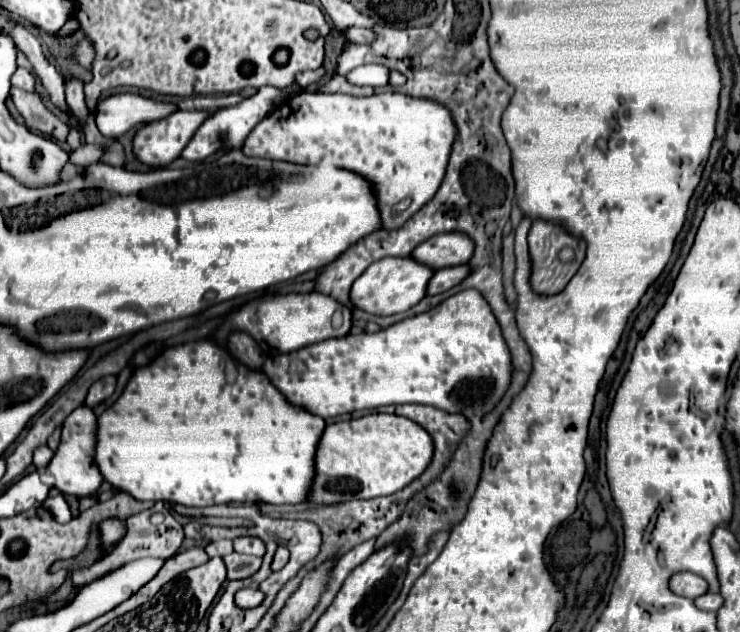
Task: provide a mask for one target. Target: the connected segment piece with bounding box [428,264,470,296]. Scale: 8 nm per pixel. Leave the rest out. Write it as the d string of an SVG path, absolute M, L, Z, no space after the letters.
M462 264L462 266L450 266L446 270L436 270L430 284L428 284L428 294L434 296L434 294L440 294L440 292L446 292L454 286L458 286L458 282L462 282L462 278L466 278L466 274L470 272L470 266L468 264Z

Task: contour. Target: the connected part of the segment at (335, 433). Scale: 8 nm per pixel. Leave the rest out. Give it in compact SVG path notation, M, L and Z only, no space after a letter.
M370 414L328 424L316 458L316 478L310 492L314 504L336 504L354 498L388 496L418 478L434 456L434 440L414 420L398 414Z

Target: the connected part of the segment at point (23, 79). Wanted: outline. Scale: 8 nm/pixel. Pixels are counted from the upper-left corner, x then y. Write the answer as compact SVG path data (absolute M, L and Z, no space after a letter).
M18 68L16 74L12 76L12 86L18 86L22 90L34 90L34 84L36 84L34 76L24 68Z

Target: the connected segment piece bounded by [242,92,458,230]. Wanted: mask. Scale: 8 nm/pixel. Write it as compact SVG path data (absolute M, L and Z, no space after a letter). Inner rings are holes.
M300 92L290 98L290 106L274 110L266 116L254 132L246 138L242 152L246 156L286 160L296 164L322 164L354 170L374 182L374 192L378 196L378 208L386 230L402 226L414 212L418 212L430 198L434 198L444 174L446 162L450 160L450 150L458 138L458 128L446 106L430 98L414 98L400 92L384 92L372 96L348 96L348 94L322 94L322 92ZM410 198L410 206L394 214L394 206Z

